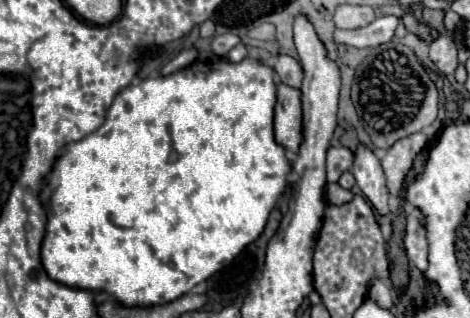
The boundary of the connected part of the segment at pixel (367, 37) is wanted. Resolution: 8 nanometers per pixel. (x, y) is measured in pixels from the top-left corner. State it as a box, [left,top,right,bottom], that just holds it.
[335,16,399,48]

